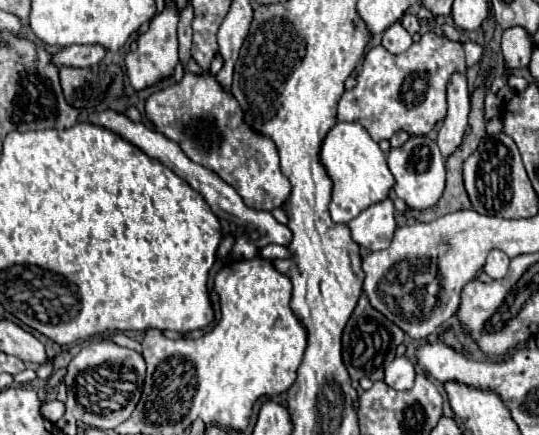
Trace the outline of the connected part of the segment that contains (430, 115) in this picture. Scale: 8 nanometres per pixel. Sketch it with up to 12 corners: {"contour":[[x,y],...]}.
{"contour":[[424,33],[400,55],[376,45],[338,121],[374,141],[428,135],[464,49]]}

